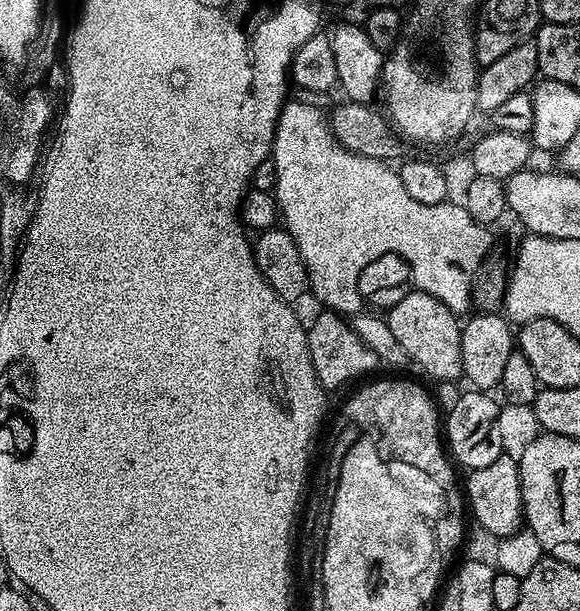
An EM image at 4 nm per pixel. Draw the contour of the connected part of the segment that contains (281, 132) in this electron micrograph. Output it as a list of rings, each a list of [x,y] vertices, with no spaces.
[[[295,98],[286,102],[281,107],[281,113],[277,119],[277,128],[273,131],[273,151],[271,153],[273,176],[277,179],[275,195],[279,216],[283,221],[285,231],[291,234],[295,246],[299,246],[299,254],[303,258],[305,269],[309,275],[308,291],[311,293],[311,296],[313,292],[314,298],[328,311],[336,312],[346,318],[352,318],[357,313],[360,313],[363,308],[361,295],[357,293],[357,279],[363,270],[363,266],[367,266],[367,262],[375,262],[375,258],[379,258],[383,254],[399,254],[399,258],[403,258],[409,264],[409,269],[413,275],[411,284],[416,291],[431,294],[431,298],[439,298],[439,302],[446,304],[452,312],[458,314],[468,313],[471,308],[474,277],[490,255],[488,252],[493,248],[493,236],[489,233],[492,231],[484,224],[475,223],[471,218],[471,214],[467,214],[464,203],[457,202],[457,204],[453,204],[454,202],[446,202],[444,204],[436,204],[435,206],[423,206],[423,202],[415,202],[415,198],[411,198],[411,194],[407,194],[407,190],[403,187],[400,171],[396,167],[393,168],[384,160],[376,160],[370,156],[360,156],[343,147],[333,137],[333,130],[329,126],[326,113],[324,111],[321,113],[319,109],[320,107],[317,104],[304,104]]]

